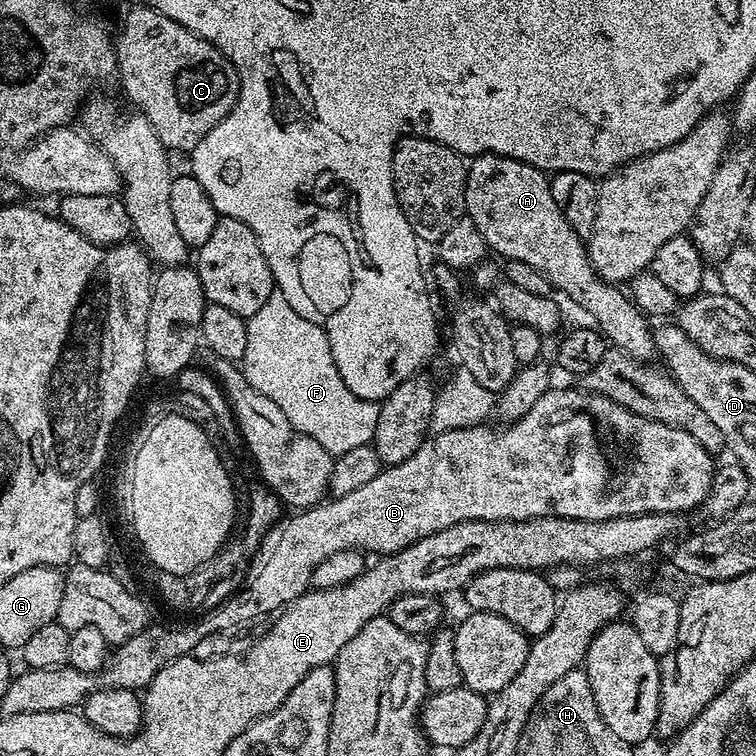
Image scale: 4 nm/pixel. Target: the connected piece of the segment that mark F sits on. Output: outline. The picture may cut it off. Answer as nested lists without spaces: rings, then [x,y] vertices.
[[[273,290],[270,298],[266,298],[266,303],[263,304],[262,310],[258,310],[258,314],[247,317],[247,321],[246,354],[242,361],[244,376],[250,382],[250,386],[254,386],[254,390],[262,390],[262,394],[266,394],[266,398],[270,398],[270,402],[276,403],[278,410],[282,410],[282,414],[286,414],[290,426],[294,426],[296,431],[314,438],[314,442],[318,442],[318,446],[322,446],[327,452],[332,453],[333,457],[340,456],[346,450],[355,450],[357,446],[371,444],[374,438],[374,430],[378,426],[380,404],[375,400],[358,398],[350,390],[350,386],[346,386],[346,382],[342,382],[342,374],[338,374],[338,366],[334,366],[334,354],[330,354],[328,335],[317,324],[310,322],[310,318],[302,318],[302,314],[298,314],[298,310],[294,310],[294,306],[290,306],[290,302],[286,302],[286,298],[278,290]]]

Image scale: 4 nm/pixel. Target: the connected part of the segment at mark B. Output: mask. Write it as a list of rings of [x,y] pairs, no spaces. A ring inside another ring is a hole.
[[[549,387],[548,392],[542,394],[542,398],[538,398],[538,402],[534,402],[534,407],[526,410],[526,414],[522,414],[522,418],[511,421],[507,426],[500,426],[504,428],[498,429],[497,432],[492,428],[488,428],[489,426],[477,426],[474,428],[455,428],[454,430],[446,430],[445,432],[429,435],[428,439],[422,442],[422,446],[418,446],[418,450],[414,450],[414,454],[410,454],[410,458],[406,458],[397,464],[381,467],[378,475],[370,478],[370,482],[366,482],[366,486],[358,486],[358,490],[354,490],[345,496],[325,499],[323,502],[314,504],[310,508],[297,511],[295,514],[292,514],[292,517],[289,515],[283,523],[275,524],[264,535],[259,550],[247,562],[246,571],[243,573],[245,575],[244,585],[229,600],[222,601],[197,628],[168,629],[149,626],[138,634],[134,634],[134,638],[130,638],[124,644],[119,645],[111,653],[110,659],[102,672],[102,676],[108,679],[105,681],[117,688],[131,688],[133,690],[147,688],[154,678],[154,674],[158,670],[162,670],[162,666],[166,666],[178,656],[195,653],[197,651],[196,647],[200,644],[200,636],[212,636],[215,632],[228,632],[231,628],[238,627],[239,624],[248,624],[251,620],[258,619],[259,616],[269,615],[268,617],[271,617],[273,614],[279,613],[285,606],[291,604],[293,600],[298,599],[299,596],[303,596],[305,592],[309,591],[315,568],[320,563],[325,562],[326,558],[336,551],[359,549],[368,554],[376,552],[375,555],[377,557],[392,556],[395,552],[406,550],[411,544],[418,542],[422,538],[430,538],[430,534],[438,534],[450,526],[461,524],[467,520],[537,520],[539,516],[561,516],[561,518],[574,518],[575,520],[609,520],[619,516],[641,516],[647,512],[688,514],[691,508],[699,509],[703,505],[708,492],[712,489],[712,477],[714,475],[713,453],[707,452],[701,444],[694,442],[694,438],[690,438],[690,434],[686,434],[684,428],[675,428],[669,424],[654,422],[650,418],[642,418],[638,414],[618,406],[618,402],[614,402],[610,398],[593,396],[591,392],[577,388]],[[596,424],[604,424],[604,452],[600,449],[599,438],[596,437]]]

